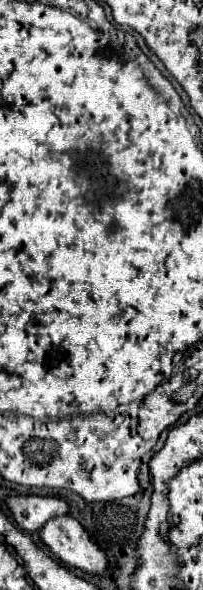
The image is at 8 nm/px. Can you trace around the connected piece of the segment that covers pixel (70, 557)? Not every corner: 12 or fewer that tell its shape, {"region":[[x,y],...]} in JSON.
{"region":[[69,514],[37,534],[65,566],[105,574],[103,550]]}

